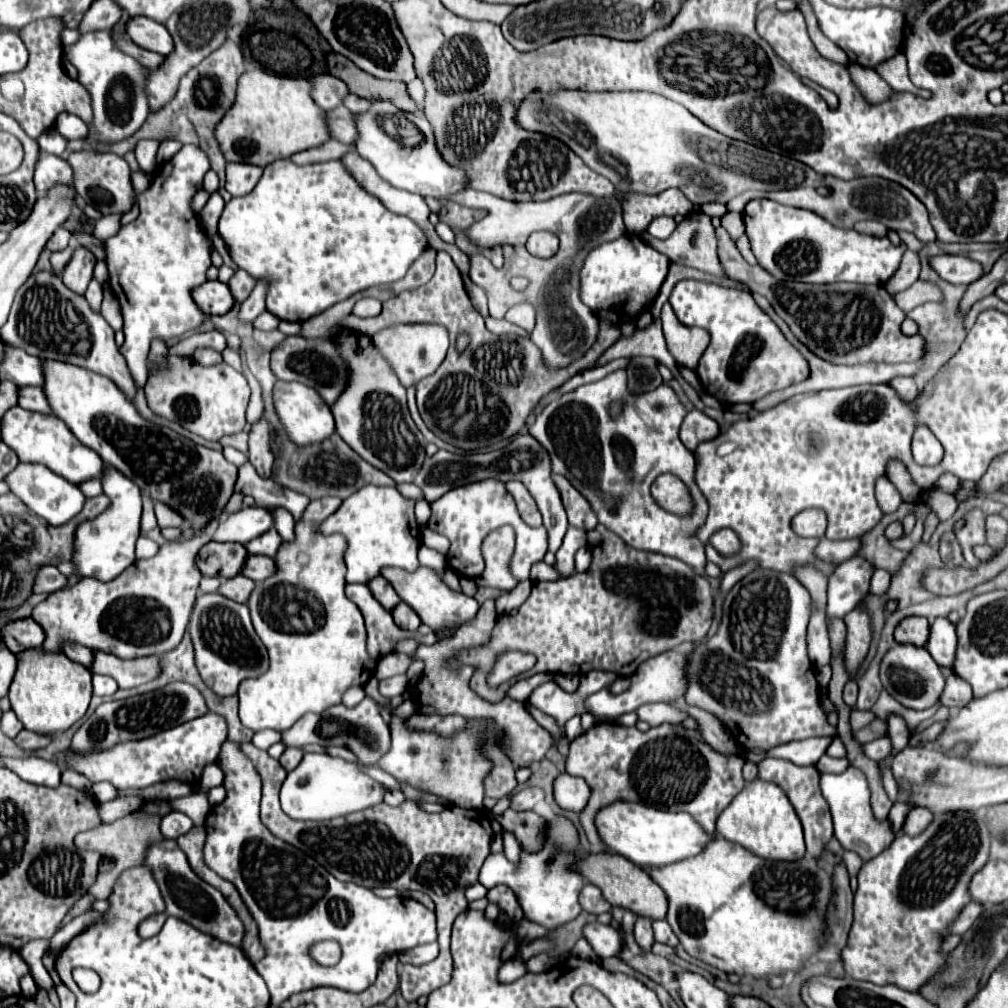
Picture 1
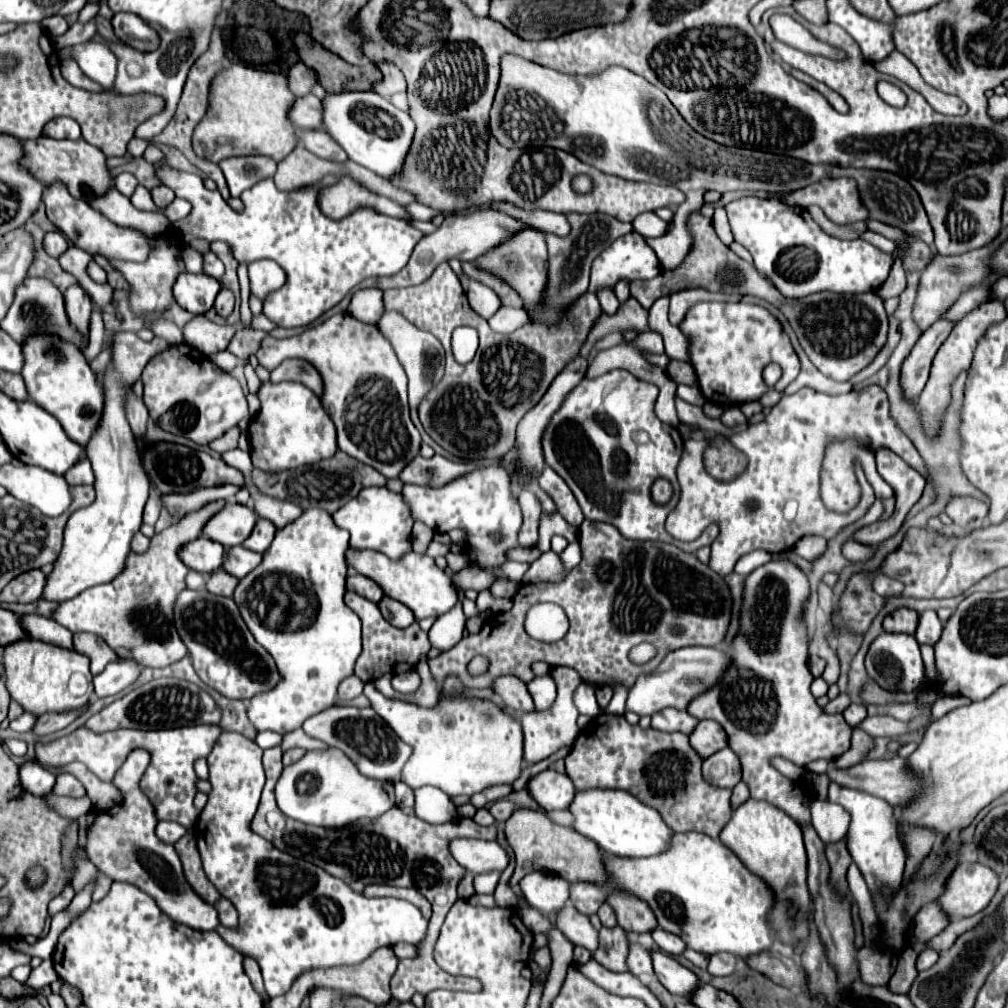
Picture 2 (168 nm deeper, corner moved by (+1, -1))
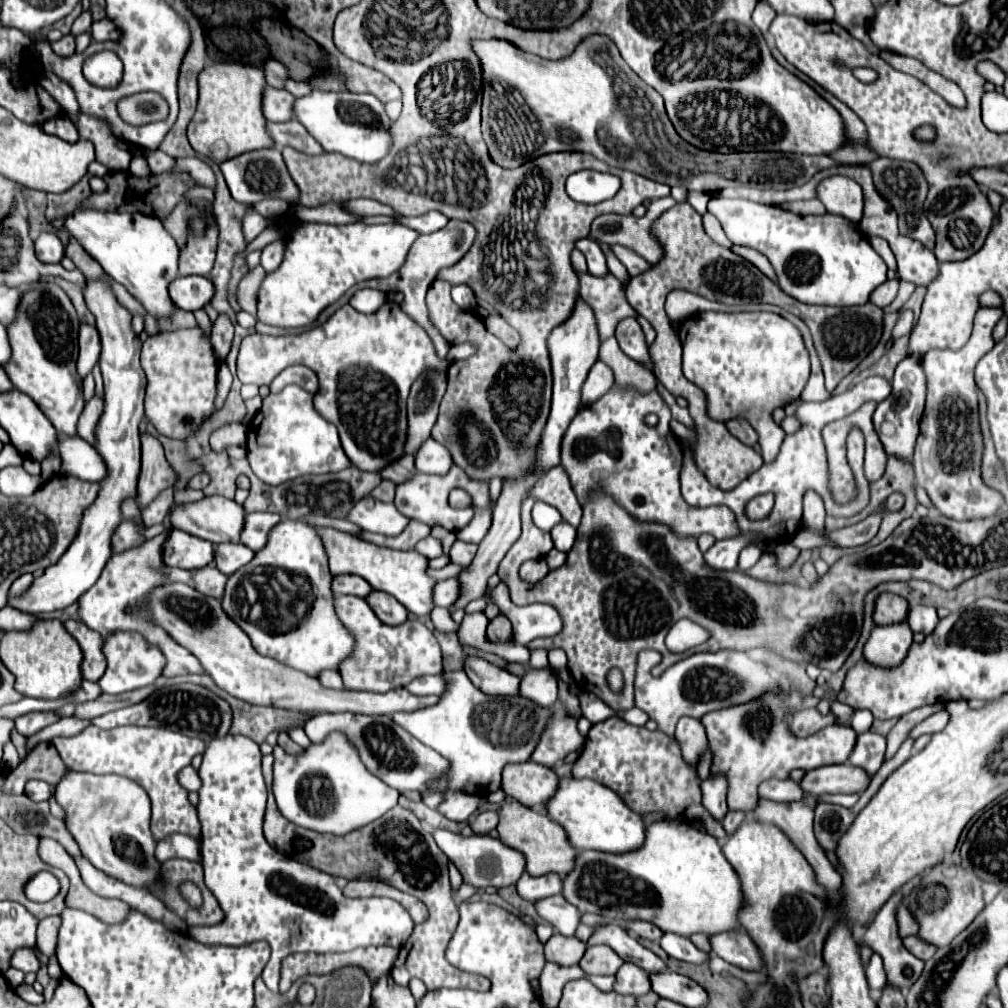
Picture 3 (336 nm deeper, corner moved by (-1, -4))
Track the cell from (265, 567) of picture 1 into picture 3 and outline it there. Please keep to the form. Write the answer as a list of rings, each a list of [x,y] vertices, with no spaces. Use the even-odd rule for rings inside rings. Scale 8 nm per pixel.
[[[219,544],[215,546],[215,564],[217,568],[231,576],[241,566],[247,566],[253,560],[253,552],[243,544]]]

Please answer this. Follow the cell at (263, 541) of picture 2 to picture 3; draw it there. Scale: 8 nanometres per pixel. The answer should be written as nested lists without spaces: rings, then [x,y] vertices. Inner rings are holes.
[[[253,512],[247,514],[245,518],[245,528],[241,532],[241,544],[249,546],[253,552],[259,552],[265,548],[269,532],[275,524],[279,524],[281,516],[279,514],[269,514],[269,512]]]

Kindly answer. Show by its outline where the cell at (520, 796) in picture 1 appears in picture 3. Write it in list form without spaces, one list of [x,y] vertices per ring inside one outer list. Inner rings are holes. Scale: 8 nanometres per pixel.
[[[495,810],[481,812],[481,814],[473,820],[473,832],[475,832],[475,834],[491,832],[491,830],[497,828],[497,822],[499,822],[499,812],[495,812]]]

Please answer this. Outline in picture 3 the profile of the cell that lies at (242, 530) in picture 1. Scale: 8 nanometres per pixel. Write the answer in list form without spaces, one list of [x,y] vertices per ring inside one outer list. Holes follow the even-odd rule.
[[[207,496],[193,504],[175,504],[171,510],[171,524],[173,528],[179,528],[191,536],[197,536],[201,540],[209,540],[213,544],[221,542],[239,542],[239,536],[243,532],[245,522],[245,510],[235,500],[223,498],[223,496]]]

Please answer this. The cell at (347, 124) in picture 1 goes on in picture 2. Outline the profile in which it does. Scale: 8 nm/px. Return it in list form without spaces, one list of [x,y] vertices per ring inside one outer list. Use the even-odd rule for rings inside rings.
[[[315,95],[295,97],[289,121],[301,129],[321,129],[321,99]]]

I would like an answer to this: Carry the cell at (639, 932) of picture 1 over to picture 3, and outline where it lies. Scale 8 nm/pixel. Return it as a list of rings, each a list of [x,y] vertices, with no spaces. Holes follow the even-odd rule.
[[[625,962],[615,974],[615,992],[643,996],[651,990],[651,978],[633,962]]]

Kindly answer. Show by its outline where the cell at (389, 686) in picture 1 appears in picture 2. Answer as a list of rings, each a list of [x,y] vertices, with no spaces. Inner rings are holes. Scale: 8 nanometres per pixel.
[[[415,669],[399,673],[399,675],[393,677],[393,687],[399,693],[413,693],[413,691],[417,691],[419,685],[421,685],[421,677],[419,677],[419,673]]]

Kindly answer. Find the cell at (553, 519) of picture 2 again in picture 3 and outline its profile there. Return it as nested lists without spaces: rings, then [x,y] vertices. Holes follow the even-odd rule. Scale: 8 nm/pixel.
[[[539,500],[535,502],[535,506],[533,506],[533,522],[535,522],[537,528],[549,532],[549,530],[551,530],[553,526],[557,526],[561,520],[563,520],[561,514],[559,514],[553,506],[543,504],[543,502],[539,502]]]

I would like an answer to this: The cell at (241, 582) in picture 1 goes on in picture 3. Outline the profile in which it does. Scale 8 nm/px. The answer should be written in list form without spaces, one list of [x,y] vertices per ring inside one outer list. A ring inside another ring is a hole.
[[[209,564],[201,570],[195,570],[193,586],[205,596],[213,596],[213,598],[221,600],[225,584],[227,584],[227,576],[223,572],[219,572],[215,564]]]

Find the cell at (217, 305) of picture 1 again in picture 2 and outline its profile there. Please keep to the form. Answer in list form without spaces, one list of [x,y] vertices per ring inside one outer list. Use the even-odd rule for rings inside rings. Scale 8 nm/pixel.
[[[181,273],[173,285],[175,301],[189,313],[201,315],[213,307],[213,301],[219,293],[221,285],[217,279],[205,273]]]

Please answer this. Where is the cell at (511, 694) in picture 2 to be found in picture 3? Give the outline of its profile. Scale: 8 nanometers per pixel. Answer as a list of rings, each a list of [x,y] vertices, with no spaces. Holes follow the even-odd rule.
[[[465,656],[463,668],[469,680],[485,694],[491,694],[491,696],[517,696],[519,694],[521,678],[499,666],[493,666],[481,658]]]

